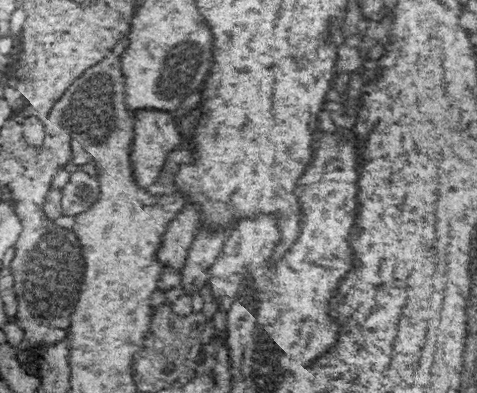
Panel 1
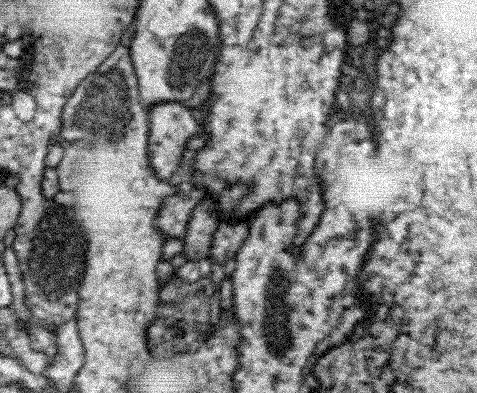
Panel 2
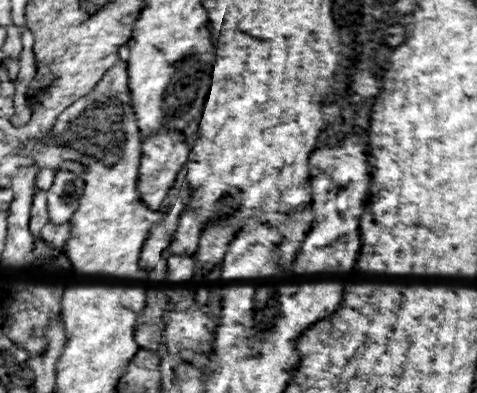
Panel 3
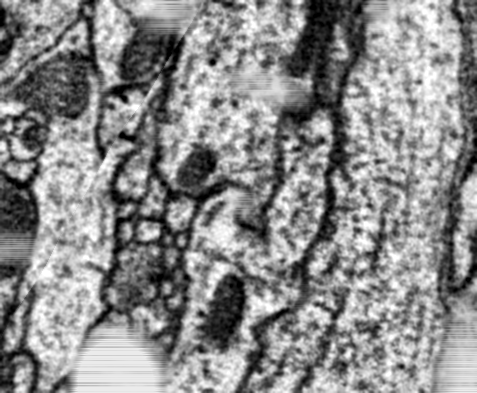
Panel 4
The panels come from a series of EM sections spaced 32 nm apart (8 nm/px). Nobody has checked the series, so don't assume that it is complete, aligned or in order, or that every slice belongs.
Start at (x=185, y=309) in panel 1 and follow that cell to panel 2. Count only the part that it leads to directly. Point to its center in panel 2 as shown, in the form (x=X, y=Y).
(x=190, y=271)

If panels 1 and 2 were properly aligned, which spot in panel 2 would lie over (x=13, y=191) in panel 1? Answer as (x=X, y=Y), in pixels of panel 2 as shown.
(x=9, y=170)

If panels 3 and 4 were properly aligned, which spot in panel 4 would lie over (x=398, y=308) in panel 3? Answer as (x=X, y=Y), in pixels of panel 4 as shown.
(x=362, y=305)

